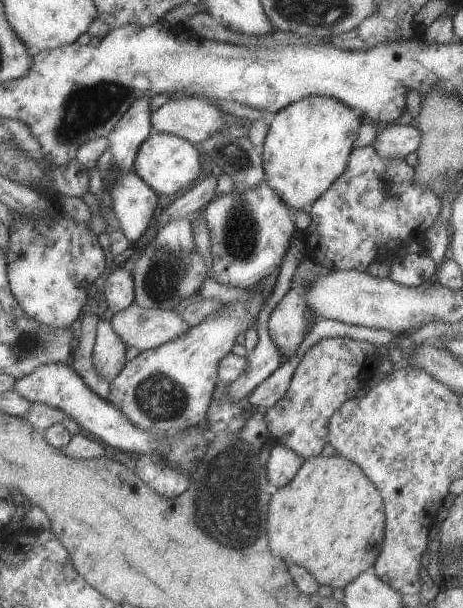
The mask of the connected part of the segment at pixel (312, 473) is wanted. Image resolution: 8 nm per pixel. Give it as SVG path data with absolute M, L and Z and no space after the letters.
M340 455L306 459L285 487L277 488L271 496L266 518L266 532L270 552L280 556L286 564L306 568L319 585L344 588L360 573L370 571L380 554L385 531L383 500L374 484L370 484L362 469Z

